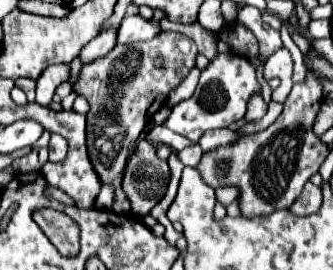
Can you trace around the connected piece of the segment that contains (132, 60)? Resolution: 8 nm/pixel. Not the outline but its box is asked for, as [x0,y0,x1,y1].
[72,31,198,213]

